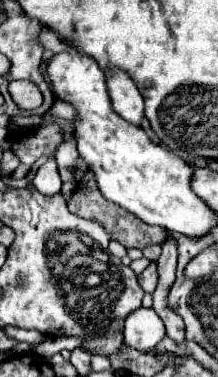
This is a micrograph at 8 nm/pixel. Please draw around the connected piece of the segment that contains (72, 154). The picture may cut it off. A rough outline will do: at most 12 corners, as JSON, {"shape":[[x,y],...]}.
{"shape":[[76,140],[58,144],[56,162],[60,166],[62,180],[74,180],[74,174],[66,170],[66,164],[78,158]]}

